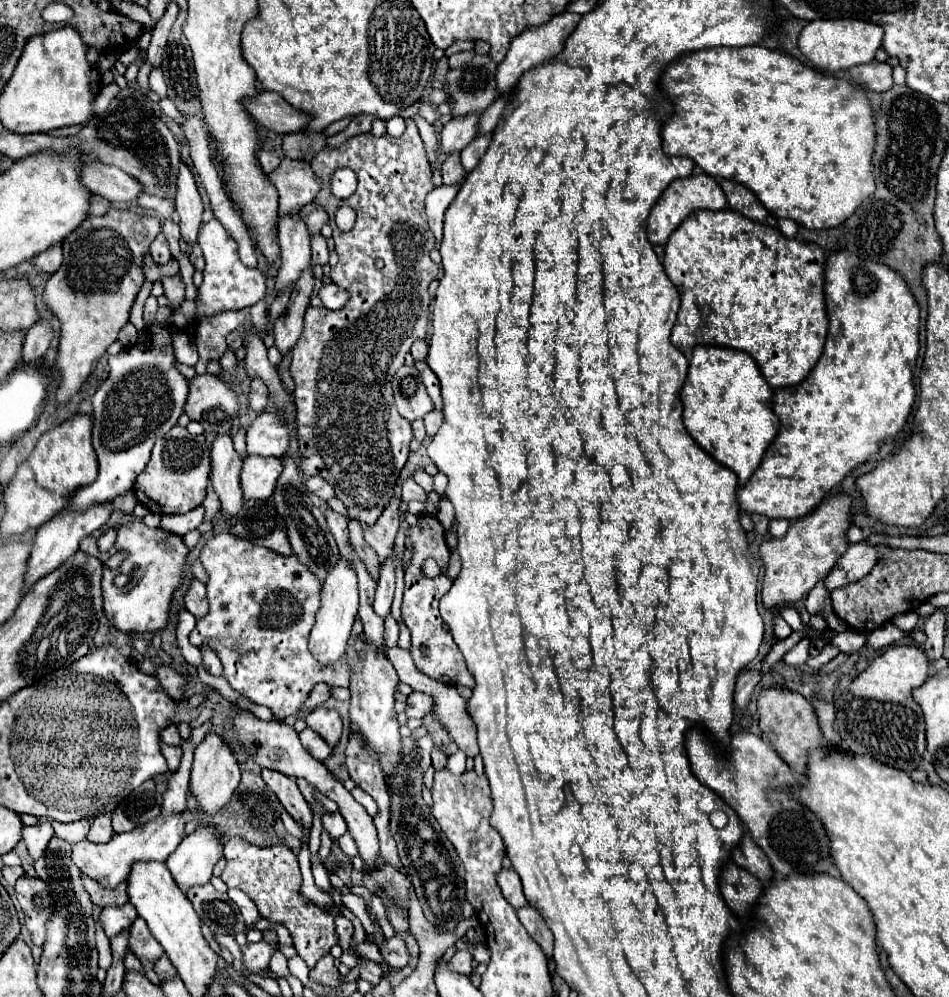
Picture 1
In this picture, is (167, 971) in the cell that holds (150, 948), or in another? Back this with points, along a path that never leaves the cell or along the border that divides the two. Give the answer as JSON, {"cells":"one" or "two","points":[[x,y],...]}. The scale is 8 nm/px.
{"cells":"two","points":[[161,980],[160,977],[158,977],[156,971],[154,971],[154,965],[157,963],[157,960],[163,958],[165,954]]}

